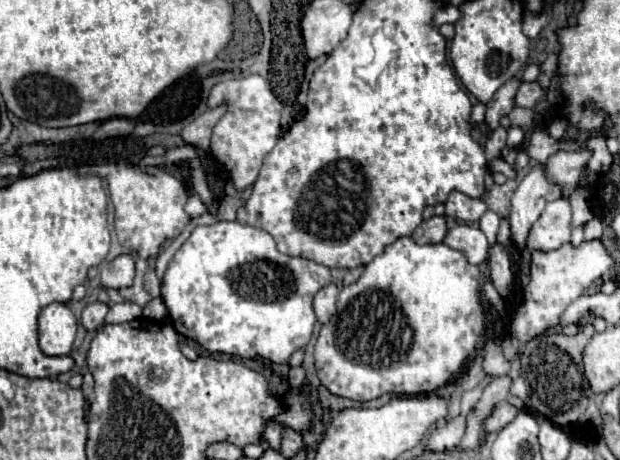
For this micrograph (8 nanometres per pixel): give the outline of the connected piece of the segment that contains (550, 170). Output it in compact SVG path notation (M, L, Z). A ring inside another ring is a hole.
M588 150L556 152L542 164L542 166L546 166L546 178L550 178L550 182L562 186L562 190L572 190L578 184L580 172L586 166L590 156L592 156L592 152L588 152Z

